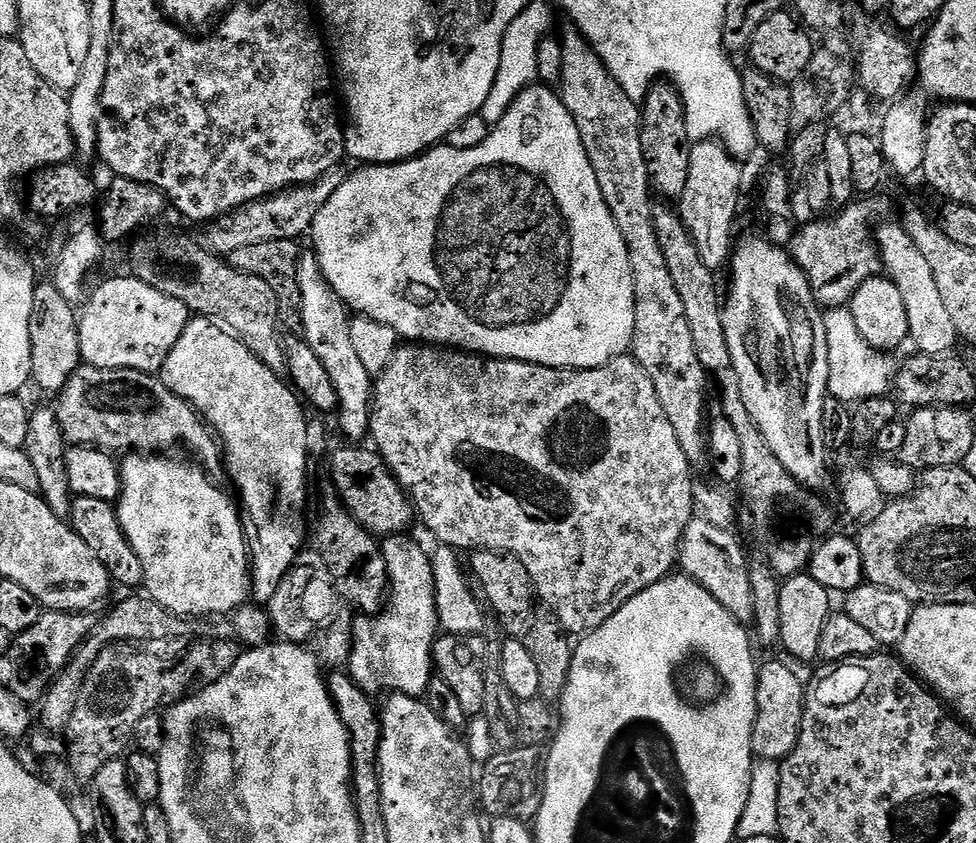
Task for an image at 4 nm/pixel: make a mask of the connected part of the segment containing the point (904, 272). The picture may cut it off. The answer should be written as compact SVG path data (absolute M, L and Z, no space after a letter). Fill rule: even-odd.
M899 222L893 223L893 228L884 228L875 233L874 243L880 254L880 263L887 279L898 286L902 293L902 303L906 306L906 322L911 343L916 343L915 351L925 356L942 356L953 351L958 344L954 330L954 322L950 322L950 313L942 303L942 294L934 282L934 270L922 258L922 250L914 246L910 234Z

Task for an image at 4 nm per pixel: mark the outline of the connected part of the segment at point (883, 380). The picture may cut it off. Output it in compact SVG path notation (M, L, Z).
M847 307L831 309L824 316L824 329L826 330L826 355L830 358L830 378L828 390L831 399L836 402L855 402L869 400L875 396L884 396L893 387L898 360L895 355L887 351L871 348L858 334L858 326L854 322L851 311Z

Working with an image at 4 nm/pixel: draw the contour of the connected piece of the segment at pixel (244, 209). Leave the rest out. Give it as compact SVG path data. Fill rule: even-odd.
M347 167L332 168L313 184L306 184L278 192L275 196L267 196L265 200L255 200L253 204L242 206L237 212L229 212L219 222L212 222L202 235L202 243L215 256L231 257L234 250L242 250L242 246L254 246L254 242L274 242L275 240L299 241L300 235L307 233L316 221L316 215L326 206L330 194L342 186L350 172Z

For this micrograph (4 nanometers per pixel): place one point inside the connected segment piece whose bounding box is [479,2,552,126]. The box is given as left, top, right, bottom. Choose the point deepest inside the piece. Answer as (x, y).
(517, 68)

